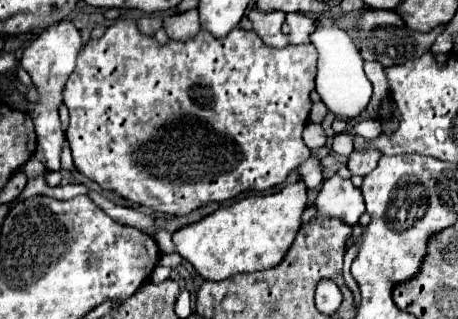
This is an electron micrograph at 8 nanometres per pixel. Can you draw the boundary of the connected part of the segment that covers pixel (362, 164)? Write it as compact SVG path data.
M352 151L348 159L348 169L352 175L368 175L378 165L380 153L378 151Z

